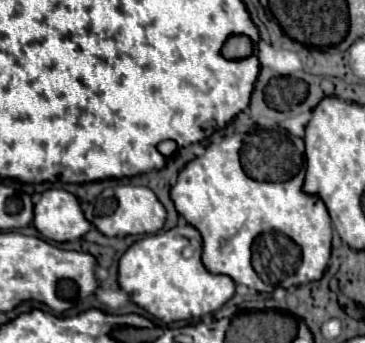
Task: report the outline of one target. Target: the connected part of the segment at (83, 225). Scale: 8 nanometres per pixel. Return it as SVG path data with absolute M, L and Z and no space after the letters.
M47 189L41 195L35 205L33 225L41 235L57 243L81 239L91 229L77 197L65 189Z

